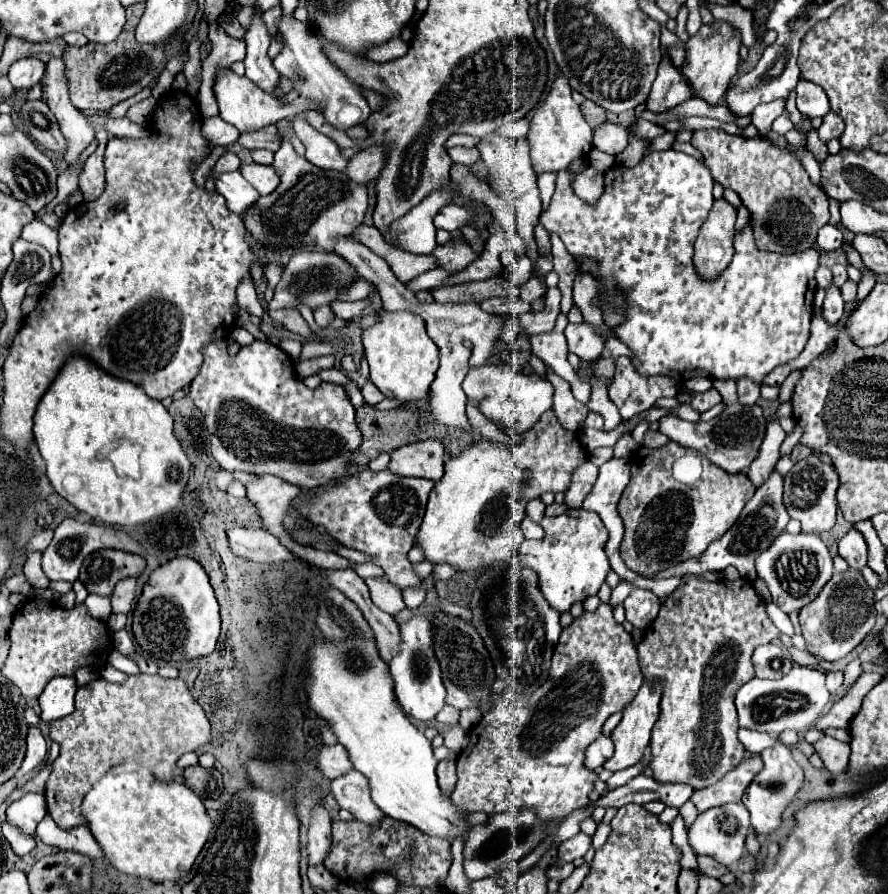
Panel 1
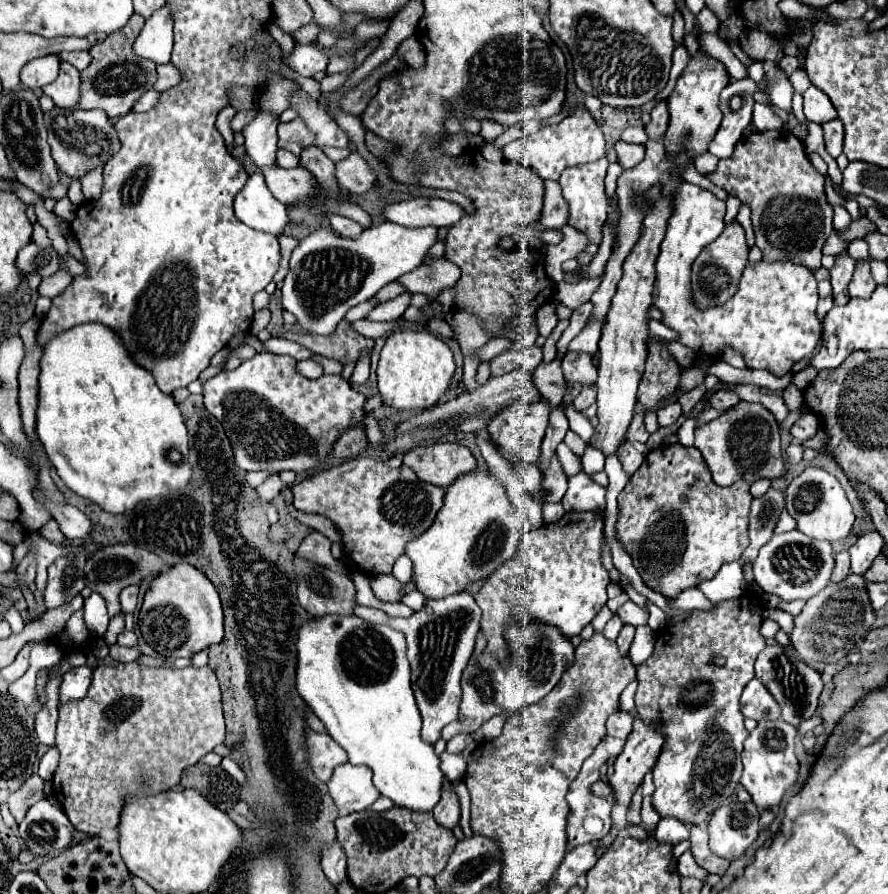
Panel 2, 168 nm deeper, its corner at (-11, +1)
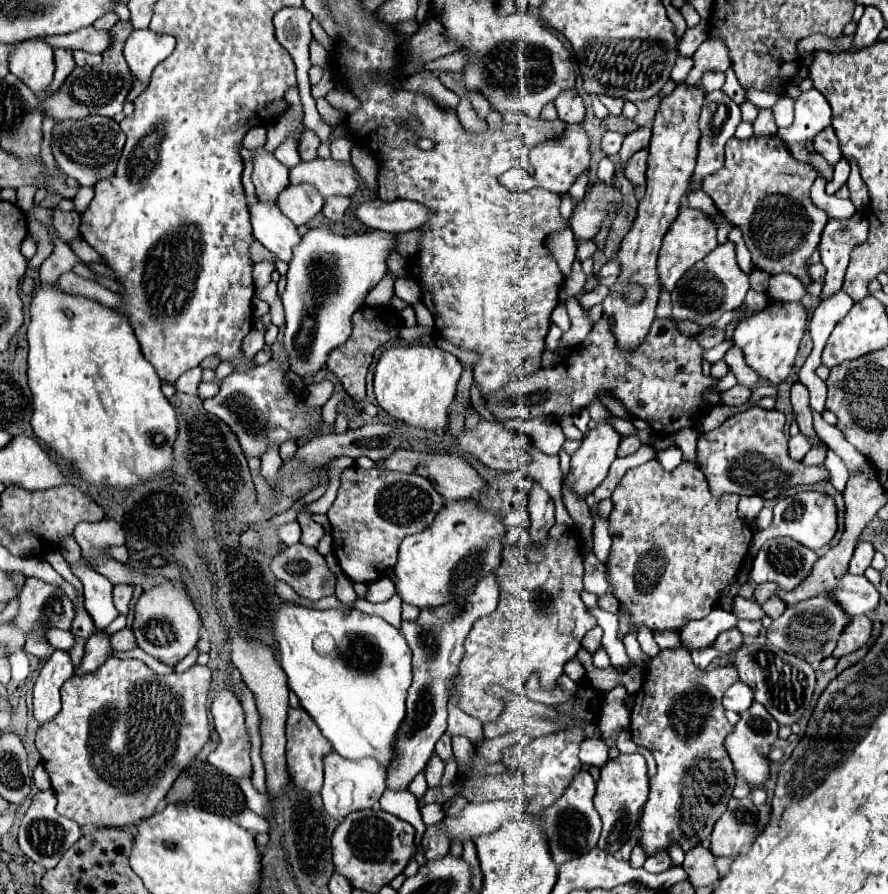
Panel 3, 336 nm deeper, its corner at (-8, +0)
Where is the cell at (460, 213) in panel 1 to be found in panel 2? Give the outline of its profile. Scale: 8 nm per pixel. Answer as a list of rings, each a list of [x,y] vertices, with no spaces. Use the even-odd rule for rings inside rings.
[[[415,197],[401,203],[393,203],[385,209],[385,217],[393,223],[405,225],[405,227],[451,227],[459,223],[459,219],[465,215],[465,211],[451,201],[445,199],[427,199],[427,197]]]

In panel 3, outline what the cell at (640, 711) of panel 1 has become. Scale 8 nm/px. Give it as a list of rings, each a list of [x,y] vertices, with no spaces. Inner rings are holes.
[[[638,753],[620,754],[617,758],[608,759],[600,768],[600,780],[596,782],[596,796],[594,808],[602,816],[602,834],[598,848],[610,854],[616,854],[626,840],[630,838],[632,830],[640,820],[640,810],[648,796],[648,768],[646,760]]]

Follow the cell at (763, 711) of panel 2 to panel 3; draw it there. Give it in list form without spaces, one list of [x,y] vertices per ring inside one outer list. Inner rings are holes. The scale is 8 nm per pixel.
[[[732,684],[724,696],[722,696],[722,704],[726,710],[734,710],[734,712],[744,712],[744,708],[750,708],[750,704],[754,702],[752,690],[748,690],[746,684]]]

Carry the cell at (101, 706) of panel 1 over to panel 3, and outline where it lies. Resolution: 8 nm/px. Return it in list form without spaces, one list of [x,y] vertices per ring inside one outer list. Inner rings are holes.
[[[110,656],[98,670],[90,672],[90,674],[74,674],[72,678],[66,680],[66,684],[62,686],[62,710],[48,722],[44,722],[38,732],[36,732],[36,748],[42,754],[42,760],[46,764],[46,770],[50,774],[52,780],[52,788],[54,794],[58,798],[58,812],[68,816],[70,820],[76,820],[80,826],[86,824],[96,824],[96,826],[112,826],[112,828],[122,828],[122,826],[130,826],[136,824],[138,820],[150,818],[156,812],[156,806],[164,800],[166,792],[170,790],[170,786],[174,784],[176,776],[180,774],[180,770],[194,760],[194,756],[202,750],[202,746],[210,740],[210,720],[208,720],[208,692],[210,692],[210,680],[212,680],[212,672],[208,666],[200,666],[194,664],[192,668],[188,668],[182,674],[166,674],[166,676],[158,676],[156,672],[152,672],[144,662],[140,660],[120,660]]]

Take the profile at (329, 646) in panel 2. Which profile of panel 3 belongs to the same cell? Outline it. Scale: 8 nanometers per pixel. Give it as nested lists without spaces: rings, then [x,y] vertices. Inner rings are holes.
[[[282,602],[272,618],[274,638],[278,642],[280,664],[288,676],[290,690],[298,696],[302,708],[312,716],[320,732],[330,740],[340,756],[376,756],[384,768],[392,760],[392,738],[406,712],[406,690],[412,682],[412,652],[400,630],[378,616],[350,610],[314,610],[292,602]]]

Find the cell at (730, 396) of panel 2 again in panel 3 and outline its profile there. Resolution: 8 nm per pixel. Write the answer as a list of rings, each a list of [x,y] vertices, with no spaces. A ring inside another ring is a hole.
[[[736,384],[734,388],[722,392],[722,400],[724,400],[728,406],[742,406],[742,404],[746,404],[746,402],[750,400],[750,394],[752,394],[750,388]]]

